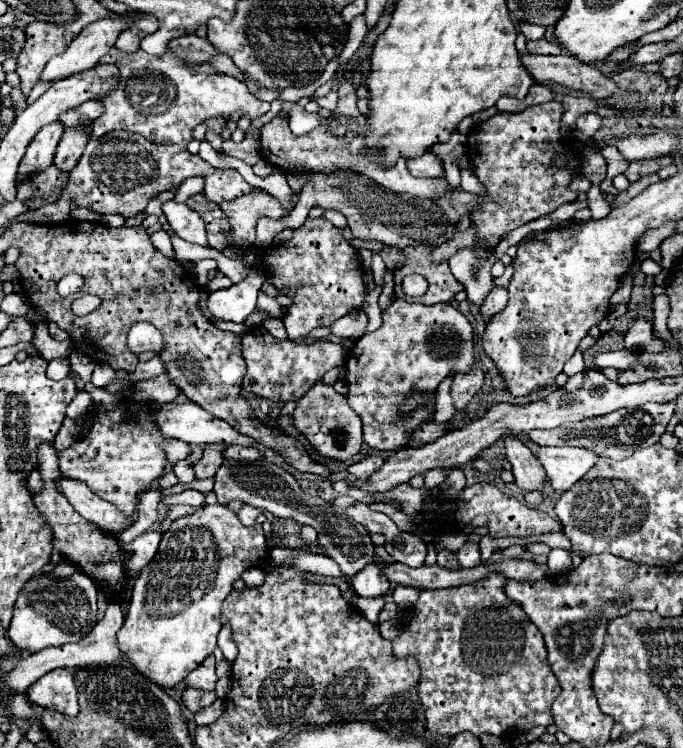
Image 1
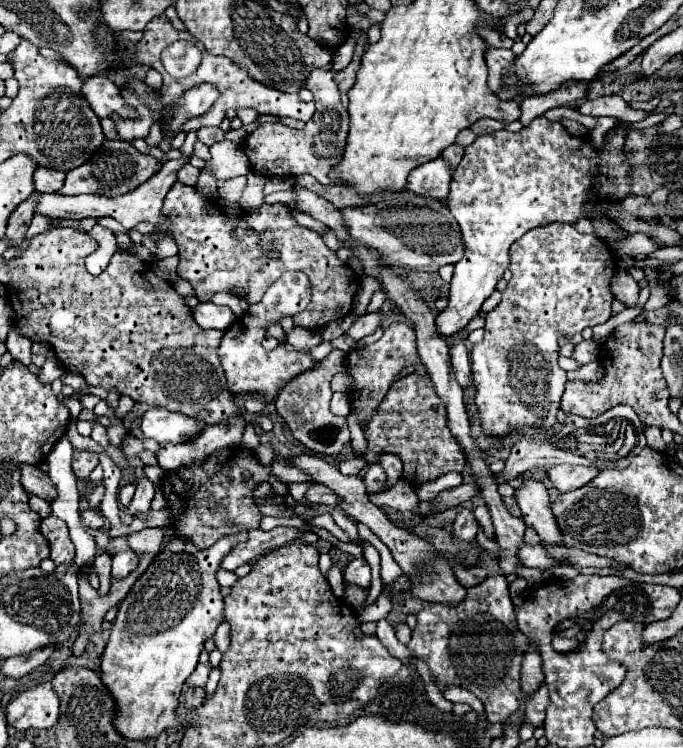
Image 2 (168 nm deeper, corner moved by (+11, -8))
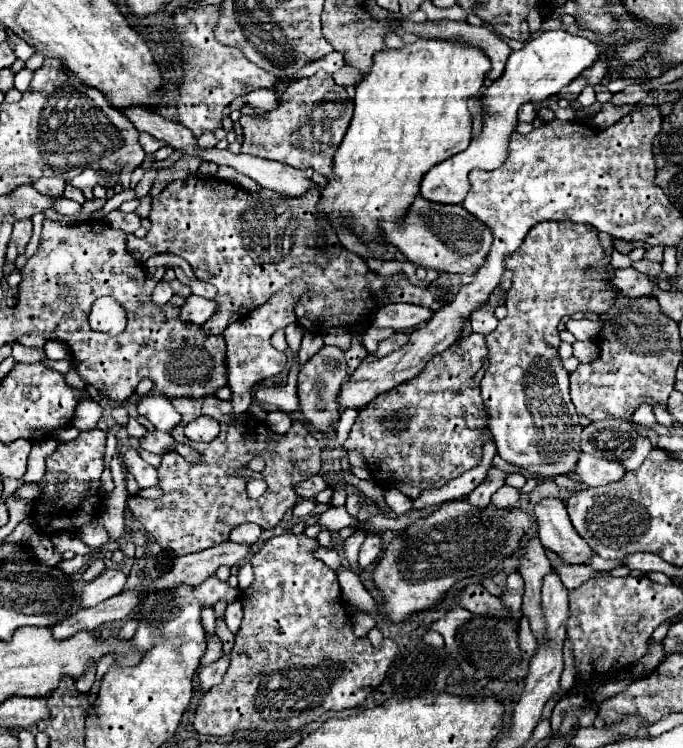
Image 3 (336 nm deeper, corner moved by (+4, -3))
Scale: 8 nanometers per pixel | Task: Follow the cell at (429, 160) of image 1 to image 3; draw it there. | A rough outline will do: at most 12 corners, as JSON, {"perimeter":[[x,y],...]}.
{"perimeter":[[564,30],[512,52],[480,98],[482,132],[420,194],[462,204],[474,168],[508,156],[518,108],[556,96],[604,48]]}

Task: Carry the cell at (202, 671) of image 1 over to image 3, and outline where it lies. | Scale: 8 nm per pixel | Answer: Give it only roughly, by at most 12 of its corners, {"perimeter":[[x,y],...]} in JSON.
{"perimeter":[[206,634],[206,652],[202,666],[216,662],[222,656],[222,640],[216,634]]}

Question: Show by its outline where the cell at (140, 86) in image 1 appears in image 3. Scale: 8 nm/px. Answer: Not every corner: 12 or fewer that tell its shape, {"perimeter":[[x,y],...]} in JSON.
{"perimeter":[[256,90],[245,95],[246,106],[266,112],[278,106],[274,90]]}

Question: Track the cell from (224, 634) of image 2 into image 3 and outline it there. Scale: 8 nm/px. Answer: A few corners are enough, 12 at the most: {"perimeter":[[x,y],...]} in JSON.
{"perimeter":[[240,598],[228,604],[224,620],[236,634],[242,622]]}

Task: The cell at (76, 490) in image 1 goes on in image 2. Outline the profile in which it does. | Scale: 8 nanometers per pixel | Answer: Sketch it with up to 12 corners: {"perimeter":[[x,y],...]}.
{"perimeter":[[33,465],[21,469],[21,485],[29,495],[57,499],[49,475]]}

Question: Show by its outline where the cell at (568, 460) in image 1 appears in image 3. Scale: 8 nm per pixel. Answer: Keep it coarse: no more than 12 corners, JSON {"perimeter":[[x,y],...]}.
{"perimeter":[[580,454],[576,476],[586,486],[624,478],[614,460]]}

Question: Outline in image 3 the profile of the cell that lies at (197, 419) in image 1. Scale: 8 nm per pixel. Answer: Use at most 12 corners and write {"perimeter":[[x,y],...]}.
{"perimeter":[[142,396],[136,410],[170,432],[180,414],[166,396]]}

